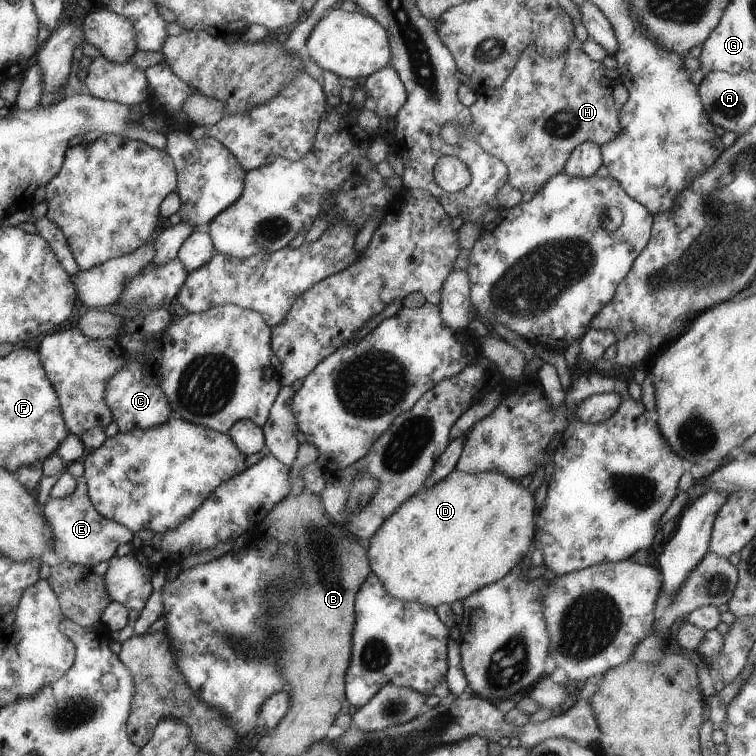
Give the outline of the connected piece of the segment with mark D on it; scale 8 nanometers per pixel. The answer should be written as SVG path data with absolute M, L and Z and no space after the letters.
M454 469L448 476L442 480L424 487L416 494L408 497L402 505L399 506L395 513L392 513L382 525L379 526L375 537L372 537L372 542L368 543L368 558L370 559L371 572L374 573L380 582L387 589L387 593L392 598L402 602L416 602L426 606L437 607L440 604L452 604L458 600L466 600L472 593L478 592L483 586L491 585L493 582L504 578L506 574L510 573L515 568L516 564L526 556L526 552L530 550L532 544L532 536L534 536L534 498L532 494L518 486L515 479L511 479L508 475L502 474L498 471L485 473L468 474L464 471Z

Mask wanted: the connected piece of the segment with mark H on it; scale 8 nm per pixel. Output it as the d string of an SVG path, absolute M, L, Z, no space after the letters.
M534 45L528 46L504 84L492 95L480 96L480 102L469 108L474 116L469 134L489 155L507 165L510 184L520 194L536 194L552 177L563 172L574 150L583 142L592 141L602 148L622 132L618 124L621 108L616 108L615 100L612 100L612 81L606 78L600 61L591 60L579 46L566 49L557 57L545 57Z

